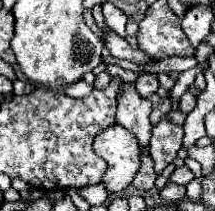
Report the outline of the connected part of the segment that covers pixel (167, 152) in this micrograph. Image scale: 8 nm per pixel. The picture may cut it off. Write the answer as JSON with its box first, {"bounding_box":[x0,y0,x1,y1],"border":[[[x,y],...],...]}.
{"bounding_box":[149,115,183,175],"border":[[[163,115],[161,121],[153,125],[151,133],[153,137],[149,145],[149,155],[155,161],[155,171],[159,175],[177,157],[183,141],[183,129],[181,125],[169,121],[169,115]]]}

